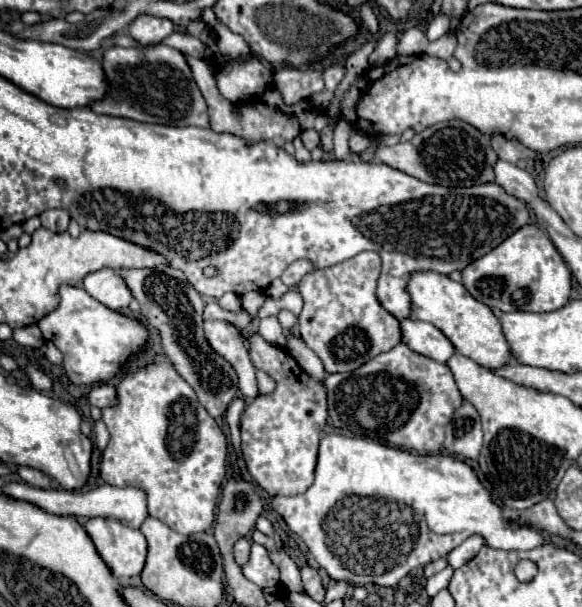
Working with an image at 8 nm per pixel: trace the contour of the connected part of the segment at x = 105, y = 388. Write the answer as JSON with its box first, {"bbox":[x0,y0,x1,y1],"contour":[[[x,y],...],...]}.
{"bbox":[89,383,115,409],"contour":[[[95,383],[89,393],[89,403],[99,409],[115,405],[115,387],[111,383]]]}

